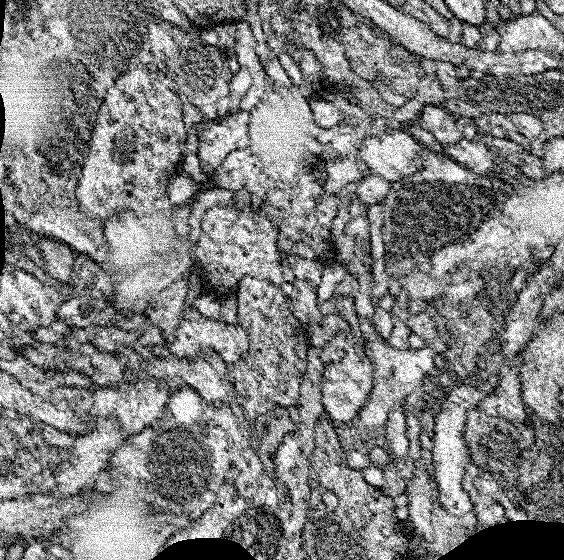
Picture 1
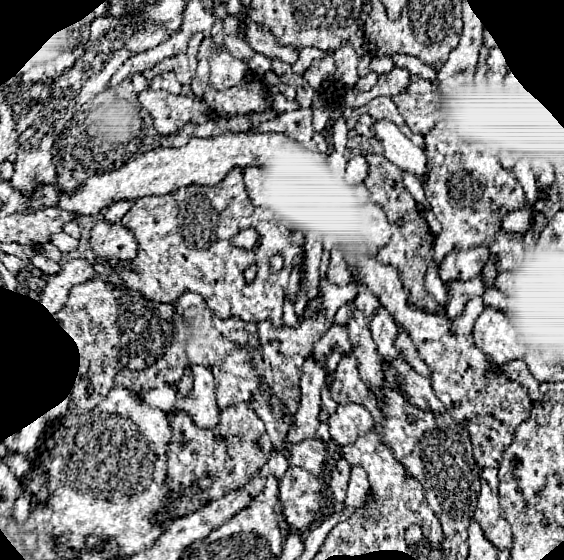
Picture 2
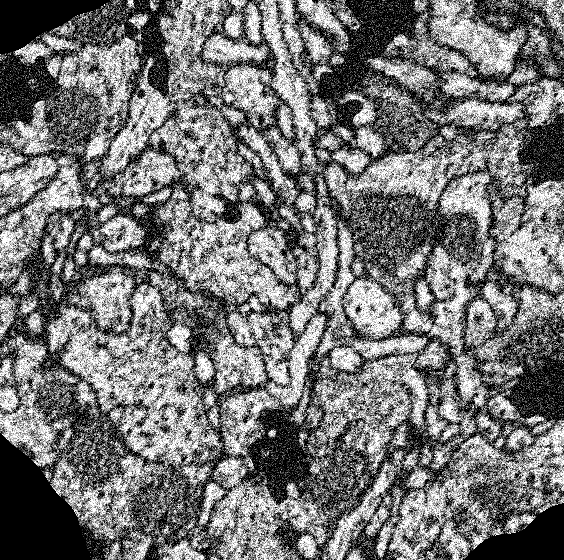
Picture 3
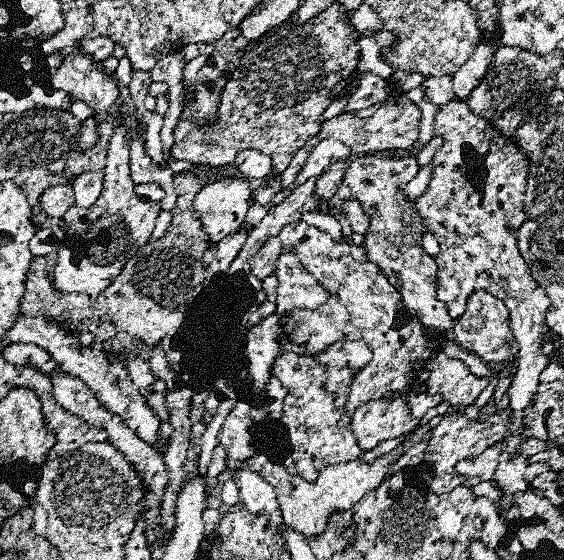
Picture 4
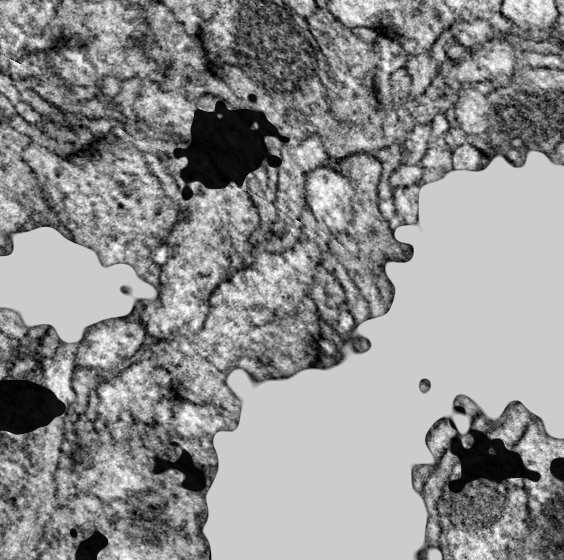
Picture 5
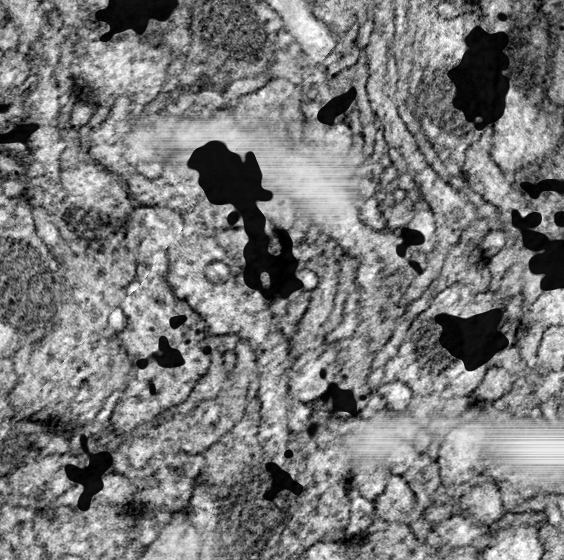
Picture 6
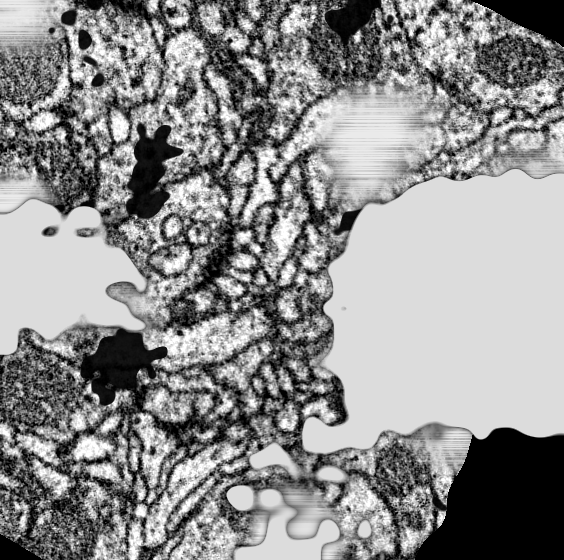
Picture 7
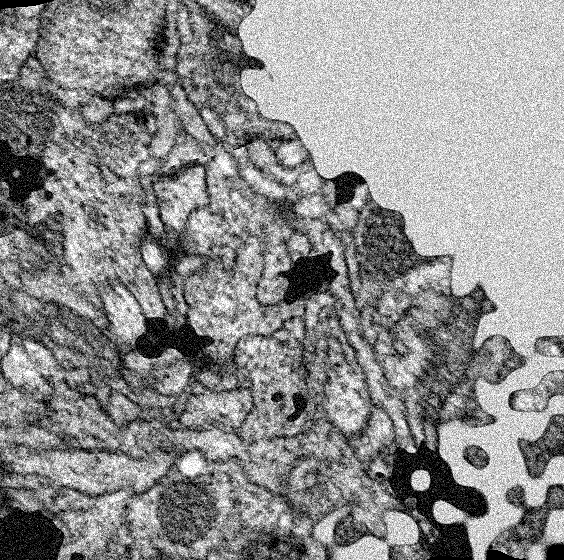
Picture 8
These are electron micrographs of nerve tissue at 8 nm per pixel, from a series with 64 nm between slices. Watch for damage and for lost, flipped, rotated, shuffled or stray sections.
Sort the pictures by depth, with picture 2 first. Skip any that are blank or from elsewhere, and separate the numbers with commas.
2, 7, 6, 5, 4, 3, 8, 1

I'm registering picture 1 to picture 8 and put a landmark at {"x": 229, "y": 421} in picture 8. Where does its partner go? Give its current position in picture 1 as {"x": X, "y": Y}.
{"x": 223, "y": 360}

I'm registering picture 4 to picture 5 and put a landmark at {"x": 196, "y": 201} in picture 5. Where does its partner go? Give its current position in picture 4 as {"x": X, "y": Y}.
{"x": 399, "y": 186}

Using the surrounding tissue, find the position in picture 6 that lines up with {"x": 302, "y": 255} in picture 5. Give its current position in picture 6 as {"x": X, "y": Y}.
{"x": 259, "y": 335}

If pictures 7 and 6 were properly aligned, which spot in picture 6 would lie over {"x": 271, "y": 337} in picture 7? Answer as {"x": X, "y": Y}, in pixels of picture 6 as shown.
{"x": 368, "y": 233}

